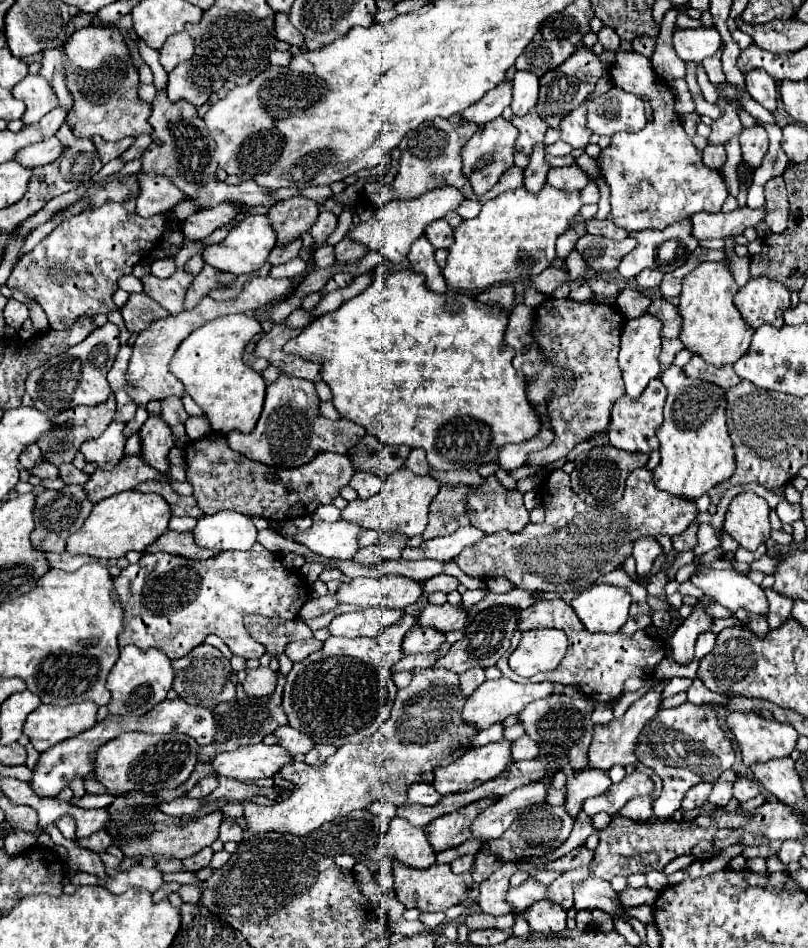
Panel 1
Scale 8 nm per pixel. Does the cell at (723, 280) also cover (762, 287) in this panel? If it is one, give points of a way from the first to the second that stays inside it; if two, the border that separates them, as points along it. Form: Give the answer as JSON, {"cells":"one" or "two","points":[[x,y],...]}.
{"cells":"two","points":[[740,288],[736,296],[734,296],[735,307],[738,308],[738,310],[742,313],[743,319],[746,319],[746,322],[752,328],[755,329]]}

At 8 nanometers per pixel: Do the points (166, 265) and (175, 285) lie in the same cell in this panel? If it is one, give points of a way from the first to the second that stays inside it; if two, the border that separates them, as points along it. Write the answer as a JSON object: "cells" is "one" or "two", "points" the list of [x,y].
{"cells":"two","points":[[151,273],[154,276],[156,276],[156,278],[164,279],[173,276],[174,272],[176,272],[177,269]]}

